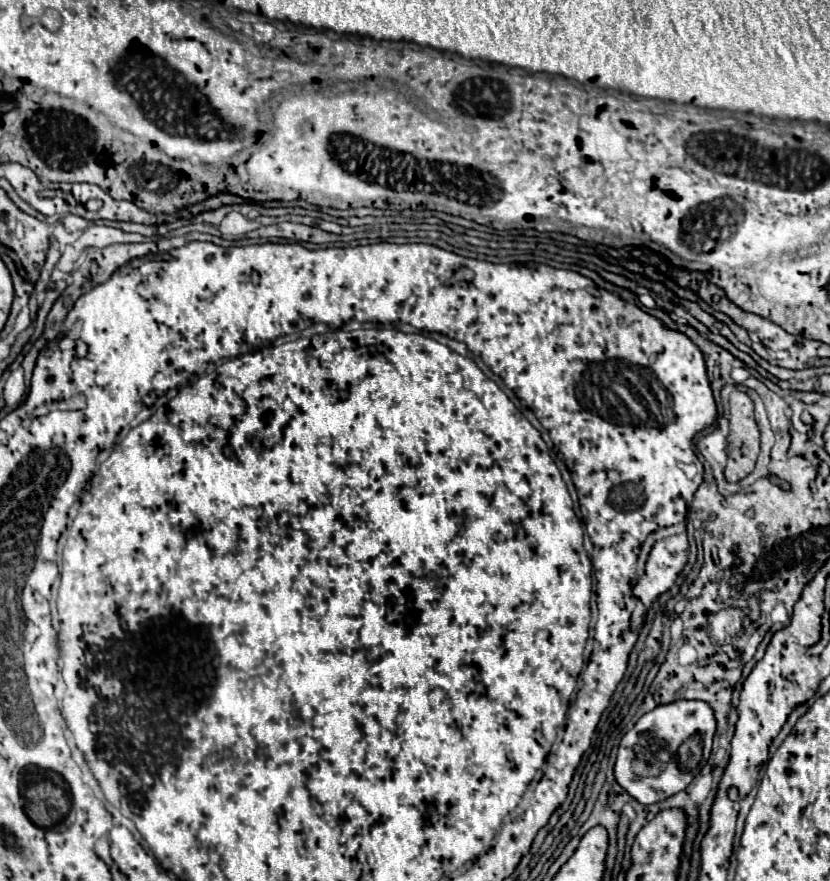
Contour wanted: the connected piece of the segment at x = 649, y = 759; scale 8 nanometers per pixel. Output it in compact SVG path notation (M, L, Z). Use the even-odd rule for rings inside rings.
M677 700L671 704L657 706L655 710L643 714L637 720L637 724L621 738L617 760L615 760L615 778L629 796L643 800L643 804L645 804L645 798L651 800L651 796L645 794L647 790L665 790L663 798L673 796L677 790L685 790L689 786L691 774L695 774L695 770L701 772L703 752L705 752L705 762L707 762L707 758L711 754L713 736L715 736L715 716L713 716L713 710L709 708L709 704L705 704L701 700ZM641 768L659 768L659 776L643 776Z

